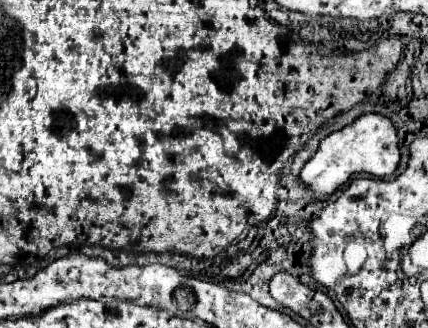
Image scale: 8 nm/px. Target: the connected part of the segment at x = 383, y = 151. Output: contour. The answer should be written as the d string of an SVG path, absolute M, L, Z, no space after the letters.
M365 114L357 118L351 126L345 126L343 130L329 134L321 142L317 154L303 166L299 176L301 176L301 182L309 190L313 190L313 200L319 202L319 200L327 200L355 172L357 174L365 172L365 174L383 178L397 170L399 160L401 160L399 138L395 134L391 120L381 114Z

